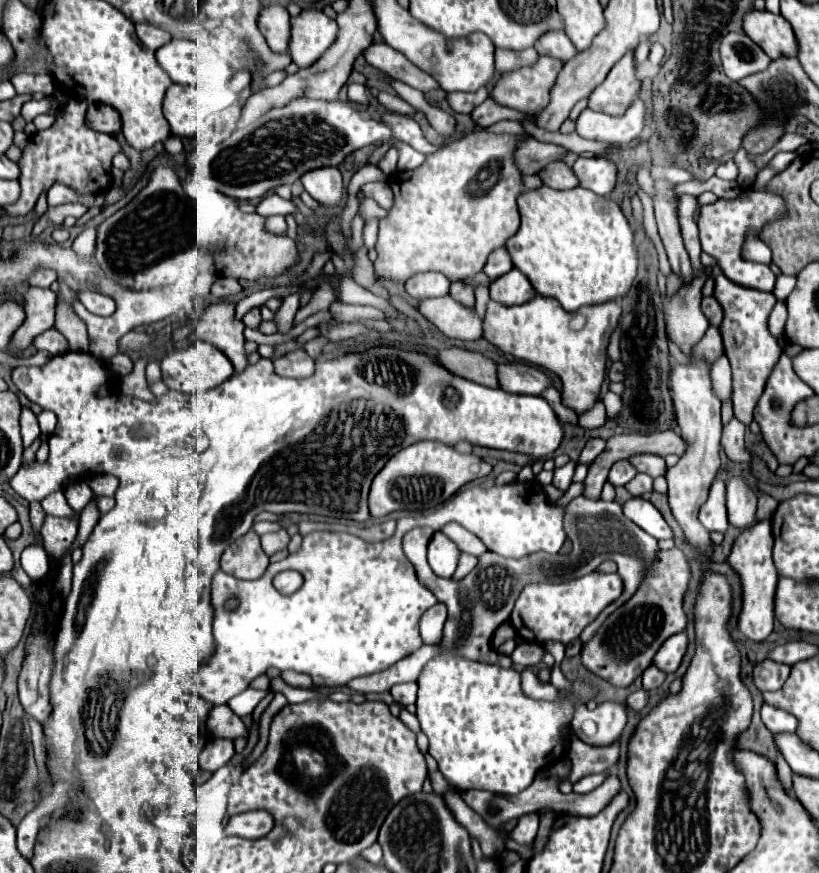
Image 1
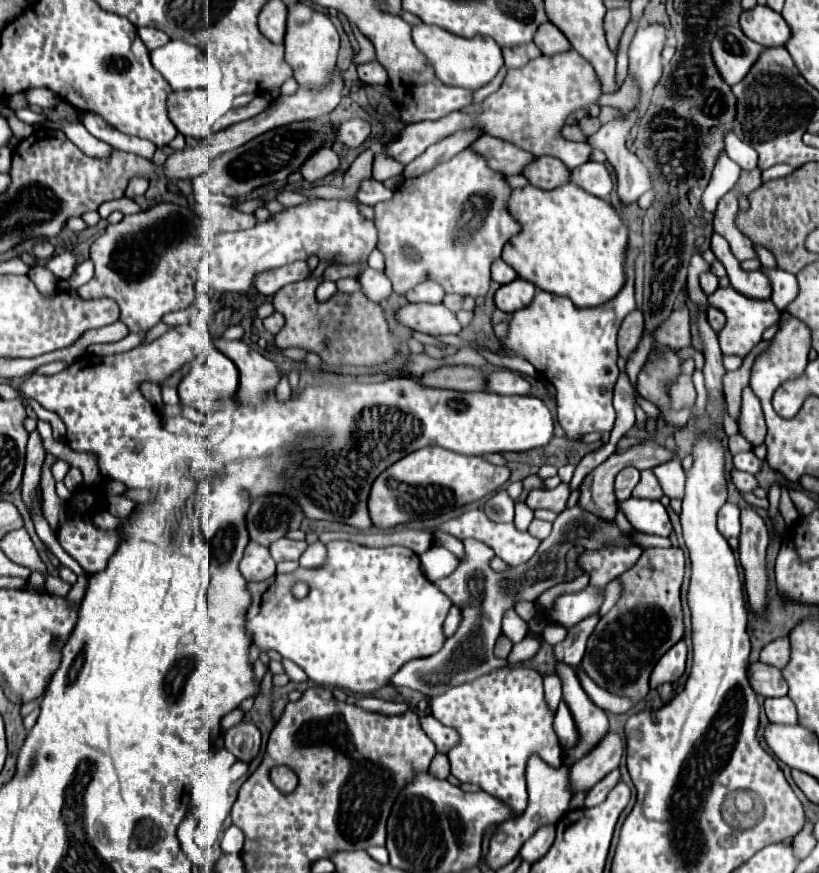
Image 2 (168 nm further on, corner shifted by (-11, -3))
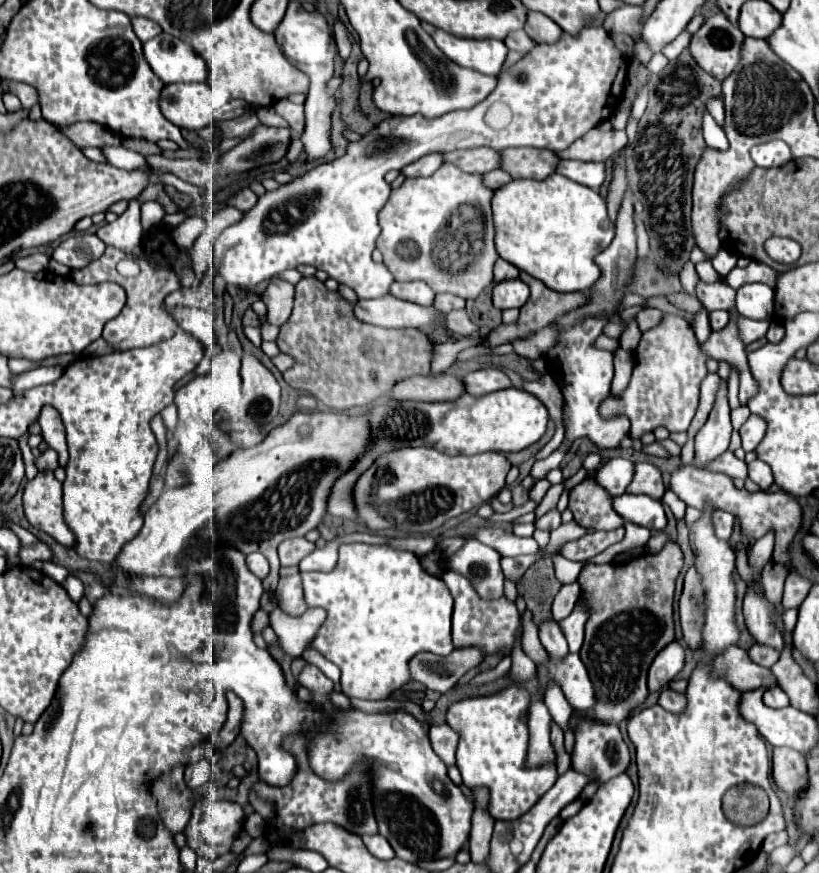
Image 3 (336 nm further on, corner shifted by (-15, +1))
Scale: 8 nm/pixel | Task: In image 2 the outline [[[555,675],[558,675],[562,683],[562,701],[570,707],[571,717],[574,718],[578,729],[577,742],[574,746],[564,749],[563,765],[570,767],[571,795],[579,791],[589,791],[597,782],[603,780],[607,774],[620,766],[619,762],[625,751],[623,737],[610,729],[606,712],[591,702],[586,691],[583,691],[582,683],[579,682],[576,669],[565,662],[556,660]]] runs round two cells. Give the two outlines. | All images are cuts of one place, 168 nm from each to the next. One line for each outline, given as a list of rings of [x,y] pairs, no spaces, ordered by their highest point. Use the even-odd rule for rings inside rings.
[[[556,660],[554,673],[561,679],[562,701],[570,707],[571,717],[578,729],[576,744],[564,749],[562,754],[563,765],[570,767],[598,746],[604,735],[610,734],[610,722],[606,712],[595,706],[583,691],[574,667]]]
[[[610,731],[604,735],[598,746],[588,751],[583,759],[570,766],[571,795],[579,791],[589,791],[597,782],[620,766],[619,762],[625,751],[623,737]]]

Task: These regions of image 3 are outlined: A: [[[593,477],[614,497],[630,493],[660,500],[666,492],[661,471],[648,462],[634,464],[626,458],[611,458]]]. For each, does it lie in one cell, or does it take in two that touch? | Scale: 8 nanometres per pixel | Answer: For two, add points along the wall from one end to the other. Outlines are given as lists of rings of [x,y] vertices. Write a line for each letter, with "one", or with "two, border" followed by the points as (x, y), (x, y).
A: two, border (635, 464), (634, 474), (626, 488), (626, 492)

